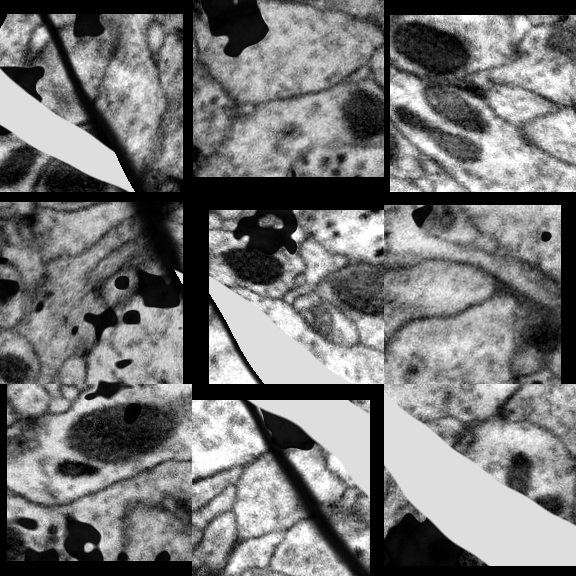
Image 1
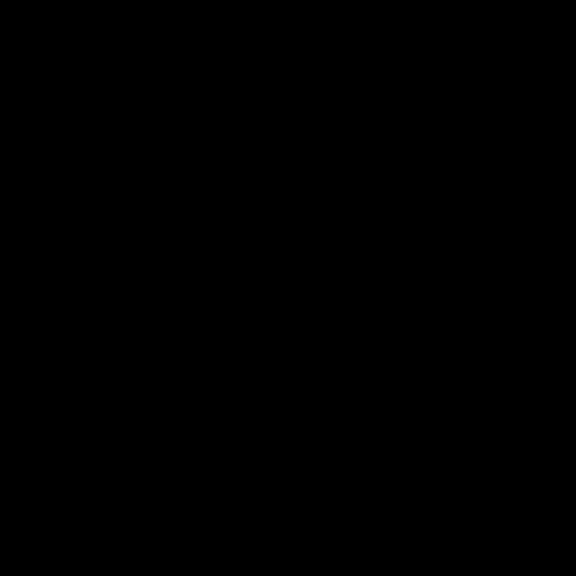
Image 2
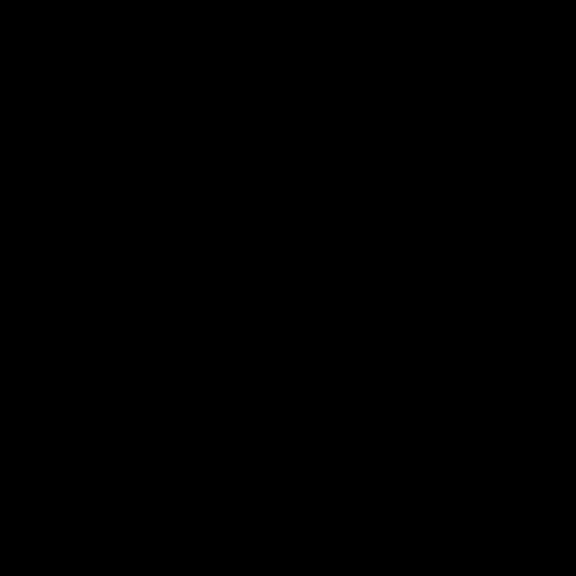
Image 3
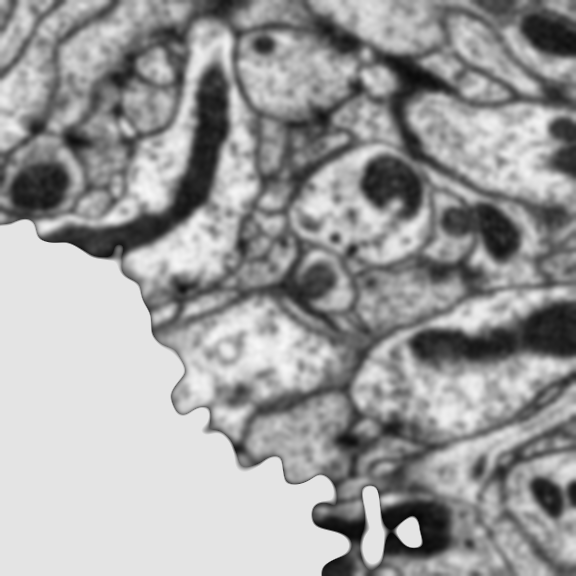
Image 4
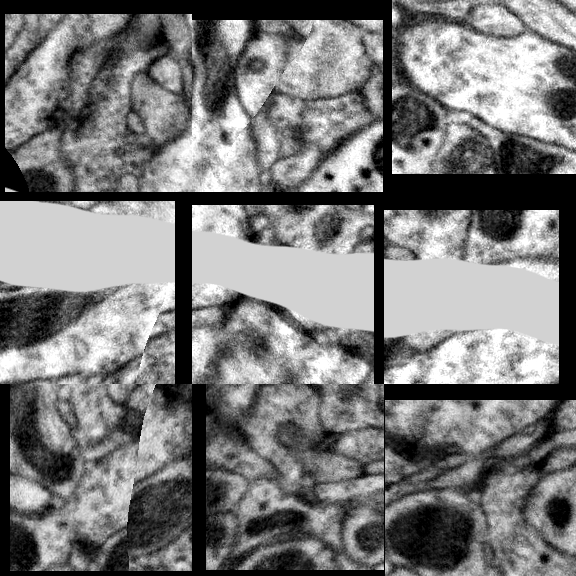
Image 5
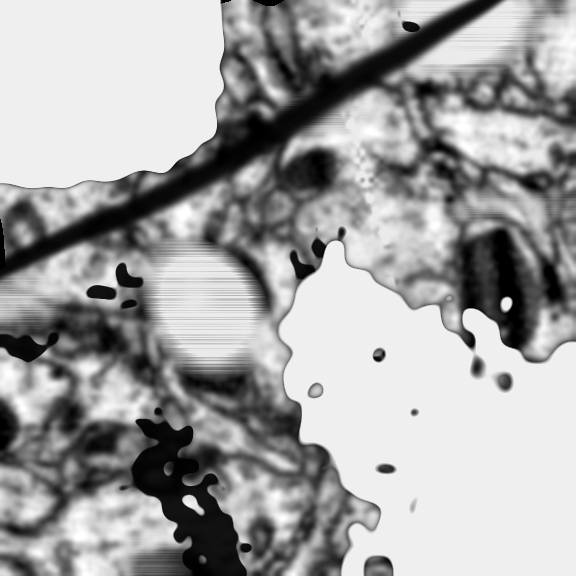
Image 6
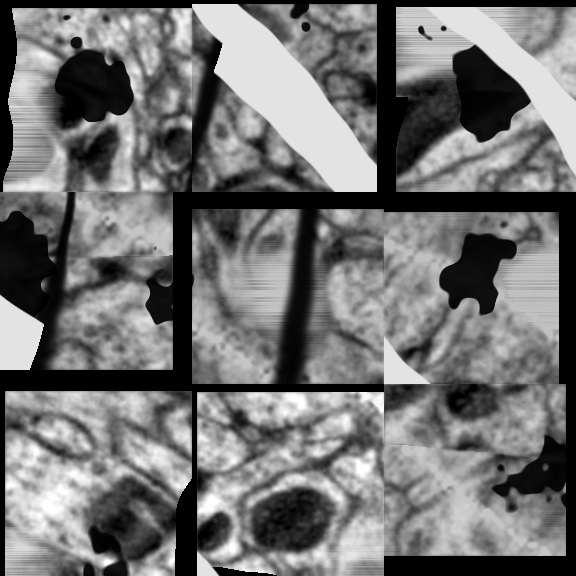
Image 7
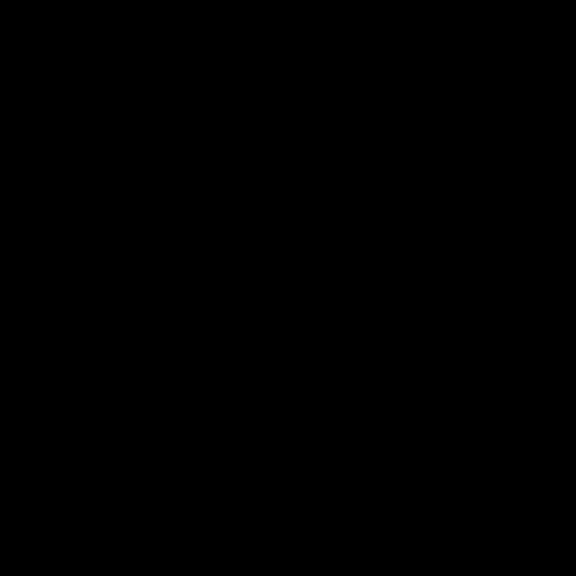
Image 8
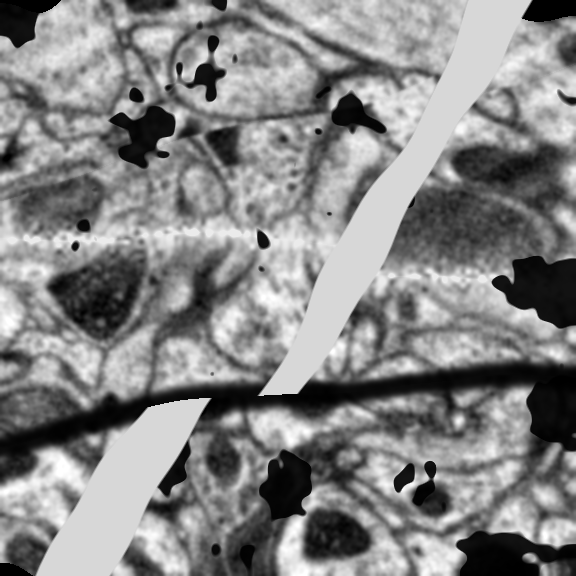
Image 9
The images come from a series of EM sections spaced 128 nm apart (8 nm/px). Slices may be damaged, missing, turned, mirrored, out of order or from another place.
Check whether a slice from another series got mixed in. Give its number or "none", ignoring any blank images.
6

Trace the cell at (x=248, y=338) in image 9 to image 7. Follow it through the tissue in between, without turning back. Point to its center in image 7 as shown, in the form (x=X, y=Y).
(x=73, y=270)

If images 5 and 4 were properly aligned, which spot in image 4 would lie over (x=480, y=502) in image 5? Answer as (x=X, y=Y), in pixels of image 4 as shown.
(x=477, y=485)

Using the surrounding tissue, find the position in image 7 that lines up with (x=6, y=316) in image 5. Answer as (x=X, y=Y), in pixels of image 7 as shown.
(x=420, y=87)

